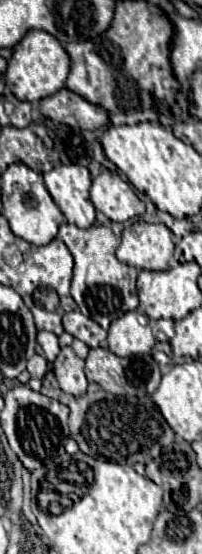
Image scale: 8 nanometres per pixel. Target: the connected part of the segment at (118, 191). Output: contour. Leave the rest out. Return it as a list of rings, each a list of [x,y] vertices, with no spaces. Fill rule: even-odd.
[[[107,169],[93,179],[91,201],[111,221],[127,221],[145,213],[145,203],[135,195],[133,187]]]

